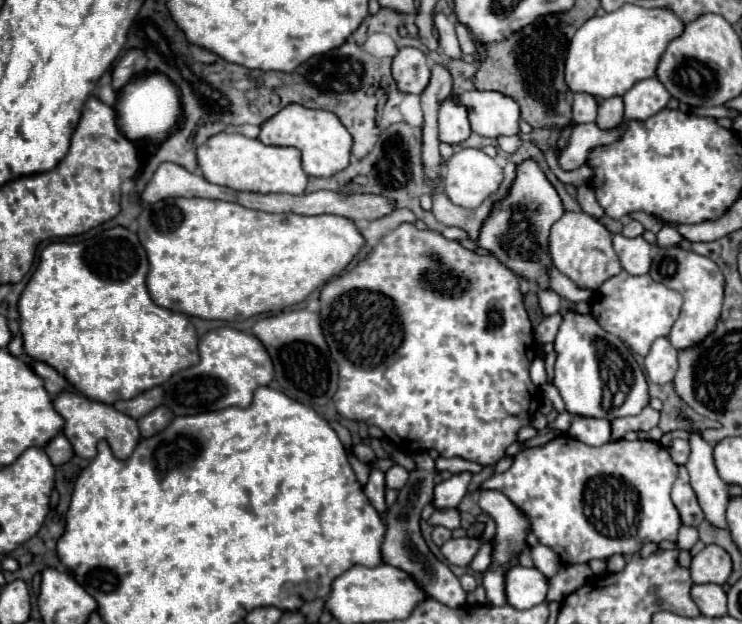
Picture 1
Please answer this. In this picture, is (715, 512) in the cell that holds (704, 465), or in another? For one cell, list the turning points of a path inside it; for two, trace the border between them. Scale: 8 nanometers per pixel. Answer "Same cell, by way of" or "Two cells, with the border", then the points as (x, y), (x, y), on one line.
Same cell, by way of (713, 510)

